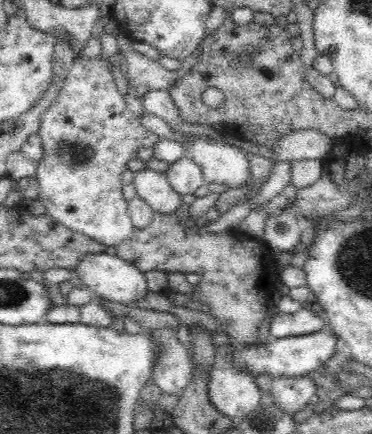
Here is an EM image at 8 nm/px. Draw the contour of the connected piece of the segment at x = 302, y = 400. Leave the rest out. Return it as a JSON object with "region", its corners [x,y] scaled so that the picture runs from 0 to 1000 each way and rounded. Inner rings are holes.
{"region":[[[833,866],[737,871],[728,873],[723,903],[734,929],[785,959],[828,933],[833,917],[852,903],[849,894],[852,887]]]}

